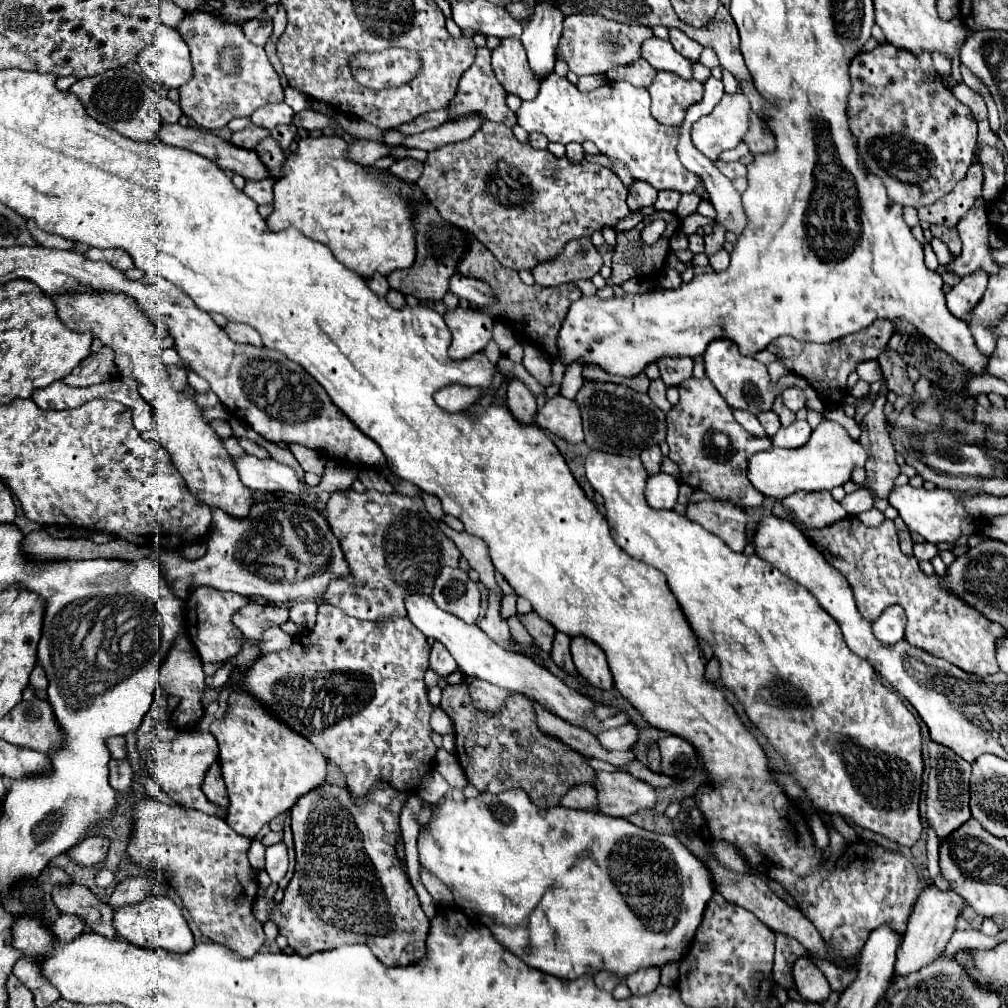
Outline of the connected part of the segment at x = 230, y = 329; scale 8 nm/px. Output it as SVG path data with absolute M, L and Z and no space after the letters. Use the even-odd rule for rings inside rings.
M228 322L226 324L226 334L234 340L234 342L242 342L242 344L252 344L252 346L258 346L258 348L262 348L264 344L262 344L262 338L260 338L260 334L252 328L252 326L248 326L248 324L236 324L236 322Z

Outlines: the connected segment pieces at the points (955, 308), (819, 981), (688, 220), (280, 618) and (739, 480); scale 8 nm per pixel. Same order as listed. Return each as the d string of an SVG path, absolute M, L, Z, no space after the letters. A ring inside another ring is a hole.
M980 268L970 276L964 276L956 286L952 286L952 290L946 294L946 304L948 310L960 318L960 320L968 320L970 310L980 302L980 298L984 296L988 284L988 274Z
M798 958L792 968L796 992L810 1002L822 1002L830 994L830 984L820 968L810 958Z
M695 212L694 214L691 214L690 216L686 216L682 218L680 231L684 232L684 234L689 236L691 234L696 233L700 227L703 227L711 223L713 224L714 220L706 218L702 216L701 214L699 214L698 212Z
M268 606L266 618L270 618L274 624L282 624L288 620L288 610L282 606Z
M660 358L658 362L660 378L666 386L678 386L680 402L672 406L668 414L668 432L666 442L670 446L670 460L680 466L680 482L690 484L694 490L702 490L712 498L728 498L744 508L762 506L764 496L748 482L748 458L756 452L772 448L770 436L754 438L750 436L732 416L732 410L726 406L720 392L712 386L708 378L696 380L692 376L692 358ZM714 434L724 434L728 446L720 448L714 444Z

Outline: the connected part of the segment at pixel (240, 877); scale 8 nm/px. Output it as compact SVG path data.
M138 800L134 816L136 816L134 836L128 846L130 858L136 864L146 866L148 872L162 872L170 876L168 884L176 888L178 896L182 898L184 906L190 910L190 916L194 918L204 936L238 952L244 958L254 956L264 944L264 932L262 932L262 922L258 922L252 916L252 904L258 886L256 886L256 874L252 872L252 866L246 858L250 840L236 834L220 816L208 816L204 812L168 806L158 800Z

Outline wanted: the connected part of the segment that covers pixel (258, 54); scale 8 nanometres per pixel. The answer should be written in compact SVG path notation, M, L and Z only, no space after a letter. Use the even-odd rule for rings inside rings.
M200 10L186 14L178 32L190 46L190 58L194 64L194 78L180 88L180 106L182 112L198 126L206 130L220 130L234 118L252 116L254 110L270 102L282 102L280 78L274 72L264 48L248 42L240 26L218 22L212 12L208 14ZM224 50L234 50L238 54L234 74L226 74L220 68L220 54Z

